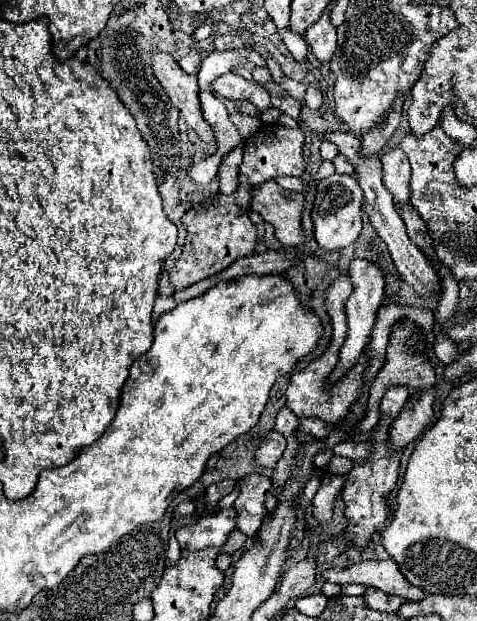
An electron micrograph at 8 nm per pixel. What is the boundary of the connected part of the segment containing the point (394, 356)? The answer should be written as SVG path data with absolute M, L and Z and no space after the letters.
M403 318L399 320L393 328L391 328L391 334L389 334L389 344L387 344L387 360L383 364L383 368L379 370L379 374L375 376L371 388L369 388L369 398L367 398L367 414L365 414L365 420L361 420L359 424L359 432L367 432L371 430L379 420L375 420L375 408L379 406L383 394L387 392L389 386L407 386L409 388L409 394L417 394L419 390L423 388L429 388L435 384L435 368L431 364L431 360L425 356L425 354L419 354L419 356L413 356L407 352L405 344L407 340L413 336L417 324L411 320L411 318Z

